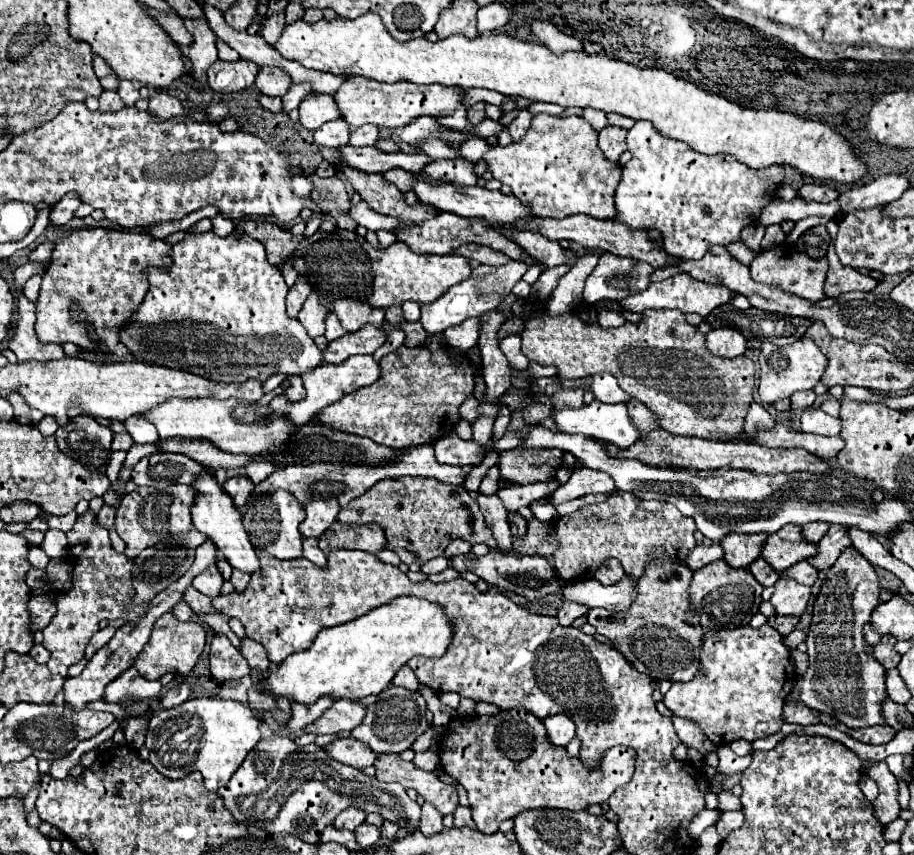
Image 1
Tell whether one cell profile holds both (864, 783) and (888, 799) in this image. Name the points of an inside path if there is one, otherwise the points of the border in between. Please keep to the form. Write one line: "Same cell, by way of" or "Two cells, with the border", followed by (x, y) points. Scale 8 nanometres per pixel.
Two cells, with the border (865, 773), (876, 781), (876, 785), (878, 785), (880, 790), (880, 795), (878, 795), (878, 798), (873, 803)

